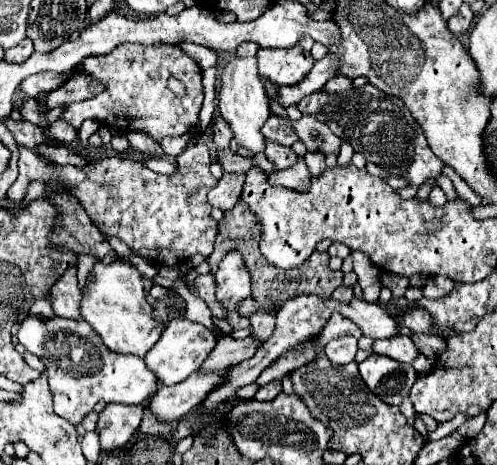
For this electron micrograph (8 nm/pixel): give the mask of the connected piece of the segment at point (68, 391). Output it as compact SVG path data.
M31 315L21 323L17 339L29 353L35 353L43 363L47 363L55 413L73 425L81 423L81 417L89 413L97 401L139 405L145 403L159 387L155 373L147 369L143 359L107 349L85 321L55 317L41 323L37 315Z

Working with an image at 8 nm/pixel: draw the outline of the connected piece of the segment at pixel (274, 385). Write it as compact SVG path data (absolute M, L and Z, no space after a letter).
M275 379L275 381L259 387L255 399L257 399L257 401L271 401L271 399L275 399L279 393L281 393L281 381Z

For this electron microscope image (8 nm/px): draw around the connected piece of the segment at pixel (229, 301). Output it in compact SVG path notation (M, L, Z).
M237 251L227 253L227 257L221 261L219 271L215 273L217 279L217 297L219 301L229 309L229 323L233 329L249 327L249 319L239 317L235 311L235 305L245 299L251 291L251 279L245 269L243 257Z

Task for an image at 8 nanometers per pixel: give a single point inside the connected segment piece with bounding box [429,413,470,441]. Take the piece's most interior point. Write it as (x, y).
(443, 430)

